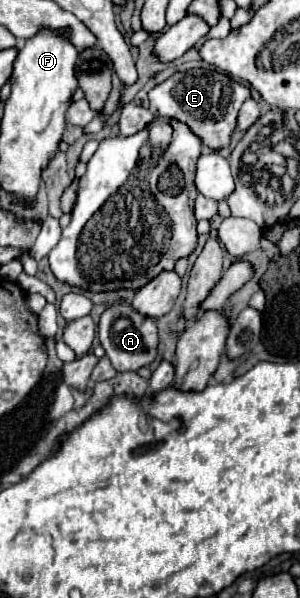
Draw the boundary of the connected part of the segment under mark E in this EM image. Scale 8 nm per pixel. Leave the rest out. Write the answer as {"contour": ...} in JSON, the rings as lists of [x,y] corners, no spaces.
{"contour":[[[186,70],[176,72],[162,84],[154,86],[148,92],[150,106],[164,118],[176,118],[200,136],[202,144],[218,150],[228,146],[230,136],[236,128],[236,116],[244,100],[250,98],[250,88],[232,80],[230,76],[216,70]]]}

